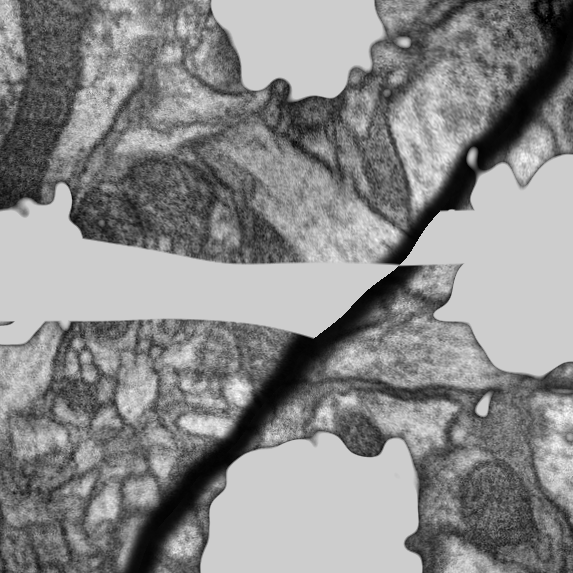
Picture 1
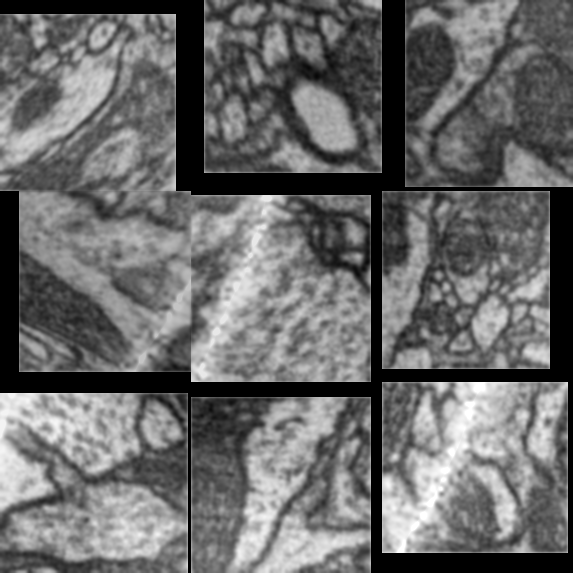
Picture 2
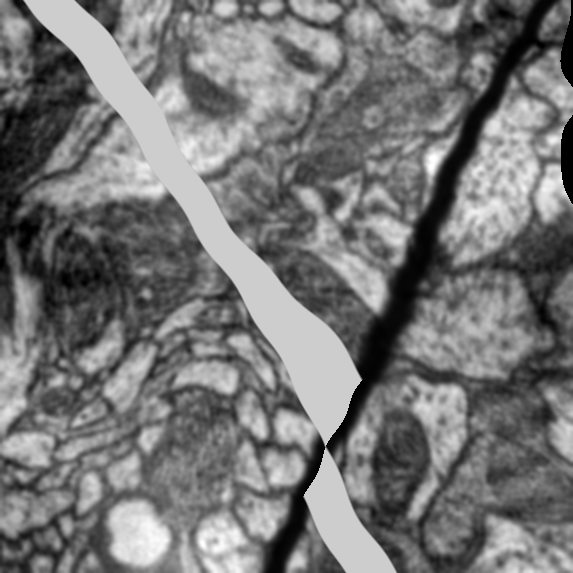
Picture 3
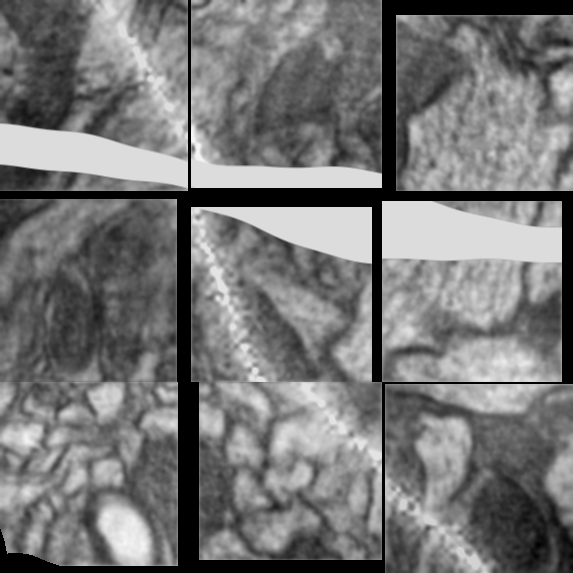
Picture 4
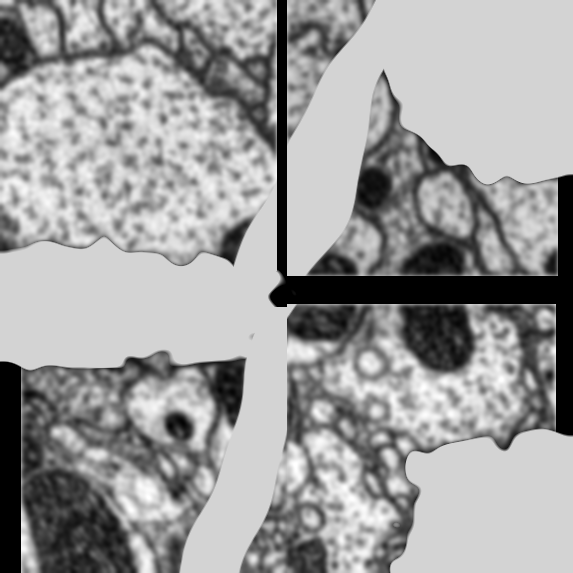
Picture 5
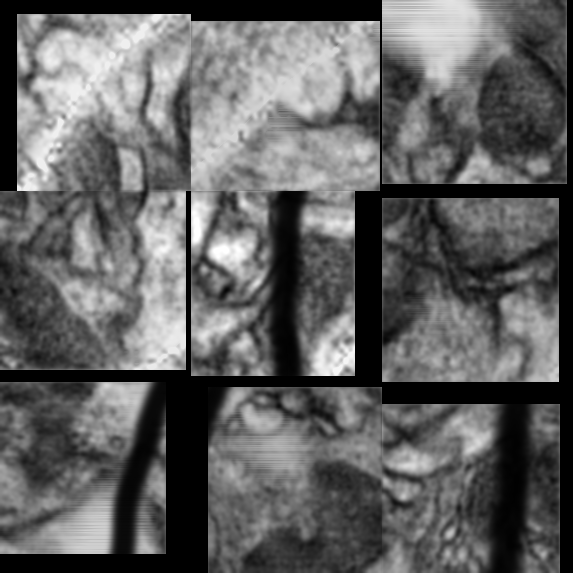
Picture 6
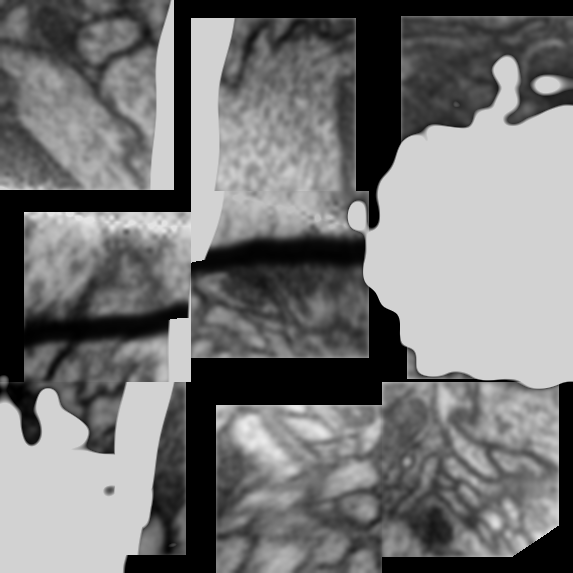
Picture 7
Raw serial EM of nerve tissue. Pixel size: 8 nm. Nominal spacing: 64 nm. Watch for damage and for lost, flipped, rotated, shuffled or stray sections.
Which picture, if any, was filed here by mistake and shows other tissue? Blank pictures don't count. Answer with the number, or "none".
5

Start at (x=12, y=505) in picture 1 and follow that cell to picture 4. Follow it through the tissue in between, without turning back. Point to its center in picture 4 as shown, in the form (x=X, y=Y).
(x=9, y=492)

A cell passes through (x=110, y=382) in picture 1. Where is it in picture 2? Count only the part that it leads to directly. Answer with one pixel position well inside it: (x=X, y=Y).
(x=462, y=317)

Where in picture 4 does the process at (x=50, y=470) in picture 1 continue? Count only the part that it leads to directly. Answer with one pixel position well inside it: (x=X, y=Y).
(x=16, y=461)

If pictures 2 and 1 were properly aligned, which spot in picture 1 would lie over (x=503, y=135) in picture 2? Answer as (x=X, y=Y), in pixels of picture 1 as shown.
(x=447, y=538)

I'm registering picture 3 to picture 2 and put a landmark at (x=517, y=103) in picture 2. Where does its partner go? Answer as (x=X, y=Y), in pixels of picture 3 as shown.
(x=488, y=478)

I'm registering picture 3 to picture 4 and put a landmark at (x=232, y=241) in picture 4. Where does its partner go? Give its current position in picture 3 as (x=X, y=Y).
(x=298, y=226)

